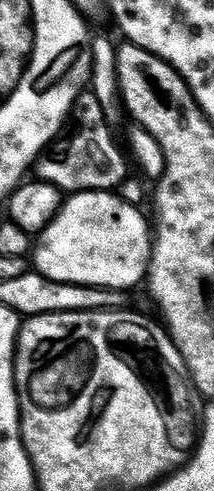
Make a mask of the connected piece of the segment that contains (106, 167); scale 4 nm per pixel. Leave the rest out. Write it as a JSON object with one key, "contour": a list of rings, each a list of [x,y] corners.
{"contour":[[[87,90],[83,92],[82,95],[79,96],[77,102],[74,103],[74,111],[72,113],[72,124],[74,120],[74,133],[69,136],[69,131],[63,130],[59,132],[58,137],[55,138],[45,150],[43,150],[41,156],[38,157],[38,163],[36,165],[36,173],[38,172],[37,179],[43,184],[51,184],[52,186],[62,189],[63,193],[66,194],[73,194],[75,192],[108,192],[117,189],[119,185],[122,185],[122,183],[128,179],[128,172],[126,172],[127,157],[124,155],[124,152],[124,157],[122,157],[122,152],[118,149],[118,144],[114,141],[113,134],[110,133],[110,124],[106,121],[106,116],[108,116],[108,109],[104,107],[104,105],[102,105],[97,98],[95,98],[93,91]]]}

